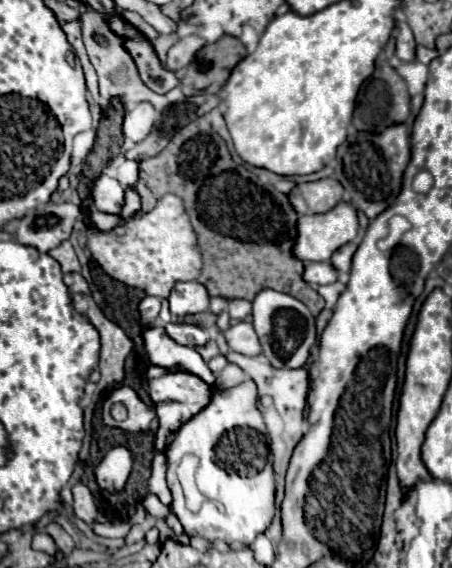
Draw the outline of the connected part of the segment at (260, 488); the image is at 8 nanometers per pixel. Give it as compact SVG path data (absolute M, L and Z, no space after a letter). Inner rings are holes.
M245 379L243 383L231 389L215 389L213 393L217 395L211 395L209 405L203 407L197 415L193 415L187 423L183 423L175 433L173 443L165 449L167 485L173 493L171 509L179 517L189 537L199 535L207 541L223 539L225 543L239 541L243 545L249 545L259 533L265 533L265 529L275 517L275 473L269 467L269 461L265 463L265 469L249 477L241 477L233 469L221 469L219 461L215 461L215 445L221 435L233 427L265 425L263 415L257 407L259 393L257 385L253 385L253 379ZM203 459L211 461L211 499L201 493L197 483L199 475L205 477L205 469L201 467Z

